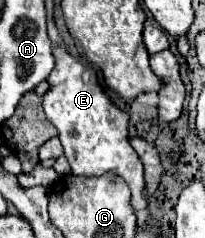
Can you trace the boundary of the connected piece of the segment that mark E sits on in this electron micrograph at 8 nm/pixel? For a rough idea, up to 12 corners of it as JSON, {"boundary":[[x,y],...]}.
{"boundary":[[53,50],[43,110],[75,176],[111,172],[145,210],[129,112],[91,64]]}

